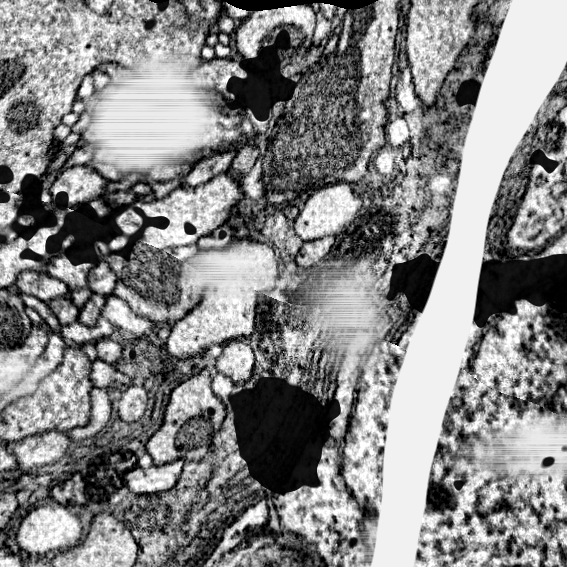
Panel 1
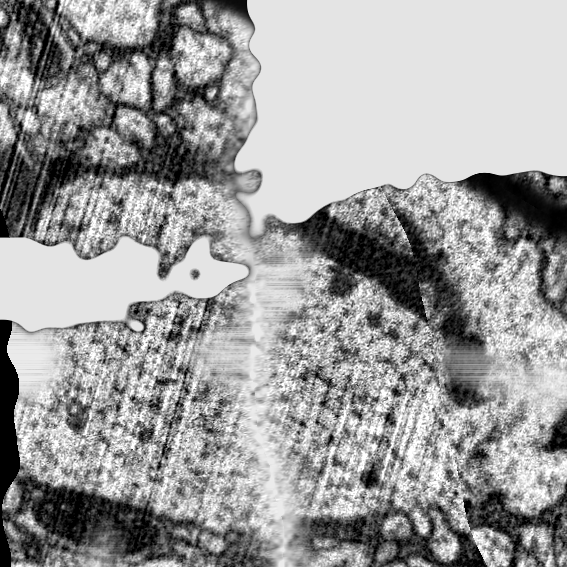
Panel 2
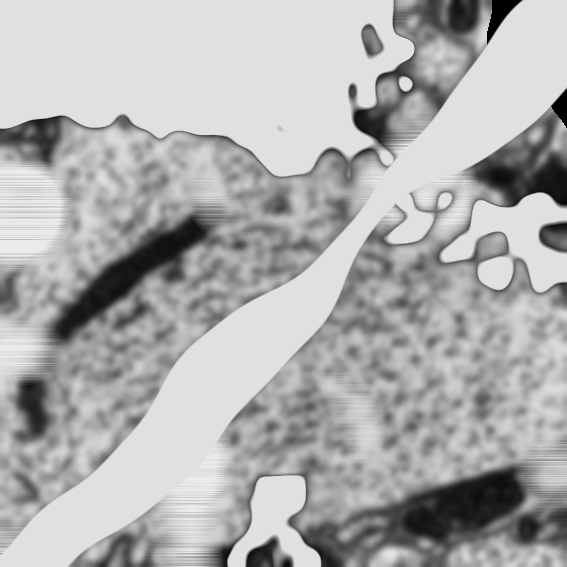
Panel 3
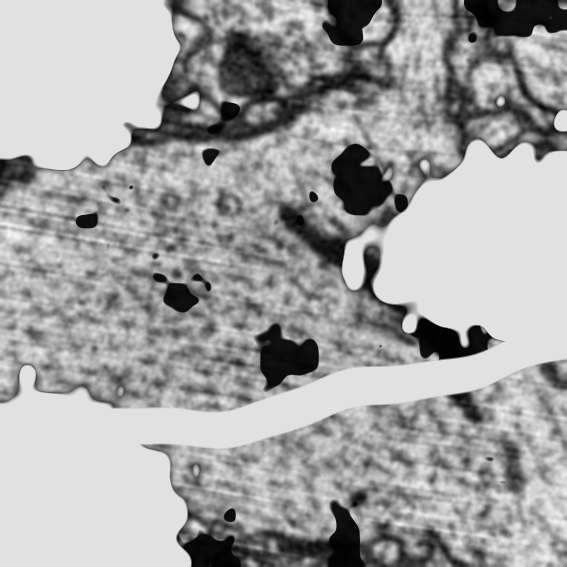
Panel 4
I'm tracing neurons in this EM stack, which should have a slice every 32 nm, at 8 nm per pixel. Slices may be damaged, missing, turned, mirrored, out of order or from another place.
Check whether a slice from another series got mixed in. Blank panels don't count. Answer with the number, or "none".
1

